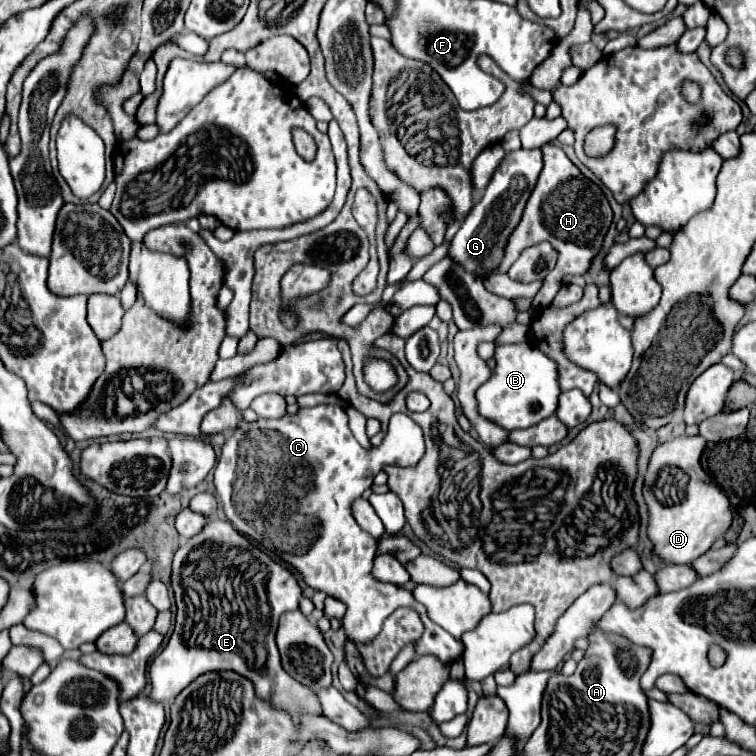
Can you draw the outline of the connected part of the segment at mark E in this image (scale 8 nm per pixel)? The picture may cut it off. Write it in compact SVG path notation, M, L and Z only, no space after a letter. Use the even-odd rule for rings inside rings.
M210 520L198 536L186 540L178 548L174 568L178 568L178 574L172 574L172 590L178 604L176 626L166 648L150 662L152 692L148 698L166 702L204 672L234 670L254 682L260 698L288 708L294 716L302 710L318 714L312 690L282 670L274 642L278 616L298 610L298 600L302 598L294 574L250 544L226 520Z

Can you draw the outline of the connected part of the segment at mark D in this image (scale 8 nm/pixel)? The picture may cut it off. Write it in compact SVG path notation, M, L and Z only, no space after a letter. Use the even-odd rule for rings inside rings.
M684 434L660 444L650 458L646 484L642 490L650 510L648 536L654 542L656 554L670 564L692 564L692 560L708 552L732 524L730 500L700 464L704 450L706 438L700 434ZM680 470L684 476L680 476Z

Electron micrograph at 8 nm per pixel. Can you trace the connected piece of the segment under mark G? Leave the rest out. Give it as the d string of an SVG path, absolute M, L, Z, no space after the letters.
M520 148L516 152L508 152L502 158L500 166L492 174L490 184L484 190L482 200L474 204L474 208L470 210L470 216L466 216L462 228L452 238L452 246L448 254L454 260L458 260L468 272L476 274L474 270L480 270L480 268L488 268L488 270L496 268L496 264L502 260L506 240L510 232L516 228L516 224L520 222L522 210L536 186L540 170L542 170L540 148L534 148L534 150Z

